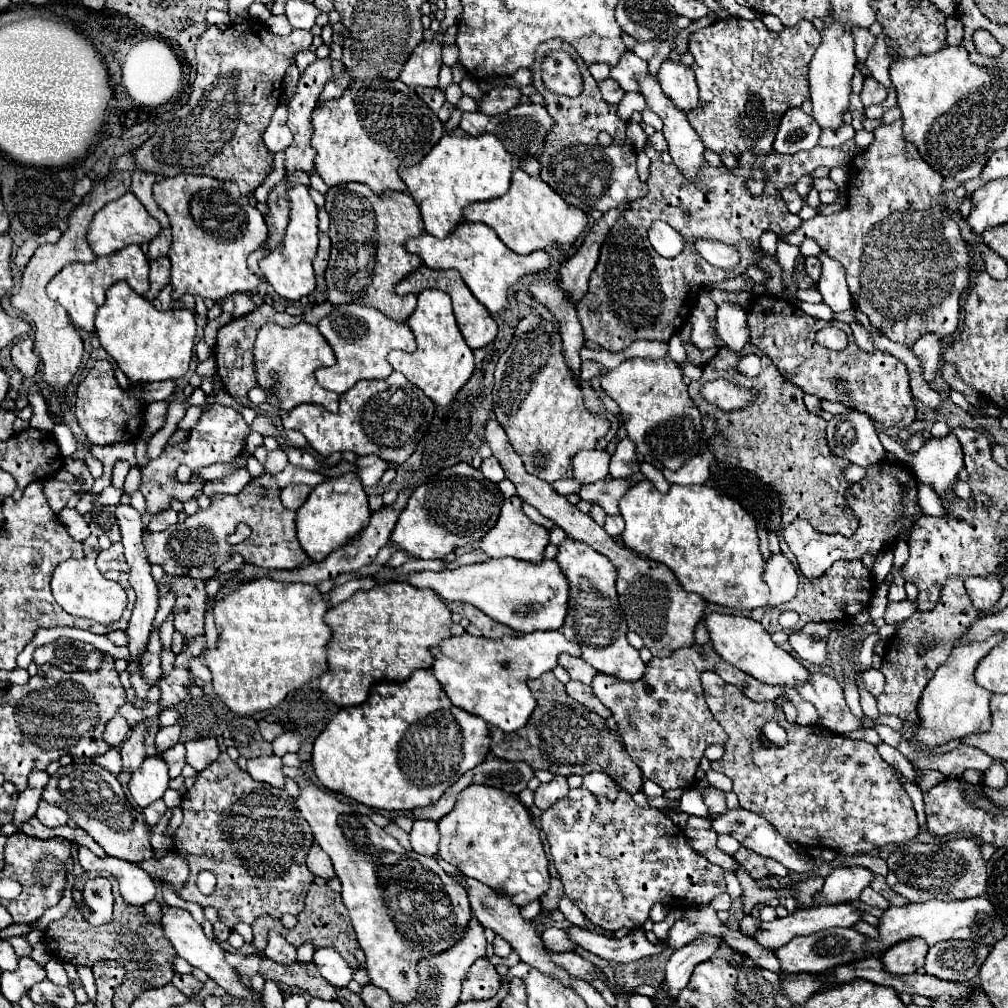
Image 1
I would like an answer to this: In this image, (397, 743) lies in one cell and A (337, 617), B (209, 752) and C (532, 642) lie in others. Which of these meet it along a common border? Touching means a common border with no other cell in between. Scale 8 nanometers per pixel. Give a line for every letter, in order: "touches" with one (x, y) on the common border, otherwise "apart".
A: touches (380, 682)
B: apart
C: touches (455, 704)

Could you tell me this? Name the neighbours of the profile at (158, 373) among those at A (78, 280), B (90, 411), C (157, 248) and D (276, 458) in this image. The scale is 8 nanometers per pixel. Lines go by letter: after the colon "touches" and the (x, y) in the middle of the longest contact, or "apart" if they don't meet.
A: touches (105, 293)
B: touches (140, 381)
C: apart
D: apart

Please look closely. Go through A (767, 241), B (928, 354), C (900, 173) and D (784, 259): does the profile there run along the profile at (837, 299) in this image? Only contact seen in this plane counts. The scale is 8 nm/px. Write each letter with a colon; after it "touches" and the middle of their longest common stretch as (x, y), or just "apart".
A: apart
B: apart
C: touches (844, 276)
D: apart

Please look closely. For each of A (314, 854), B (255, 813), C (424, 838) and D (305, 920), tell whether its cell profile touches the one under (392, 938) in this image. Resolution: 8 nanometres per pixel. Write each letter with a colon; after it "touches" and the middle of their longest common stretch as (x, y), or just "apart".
A: touches (329, 857)
B: touches (305, 819)
C: touches (421, 854)
D: touches (349, 918)

